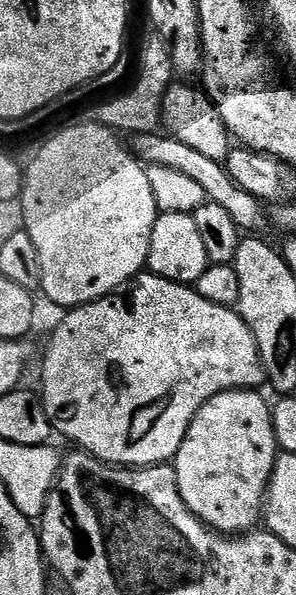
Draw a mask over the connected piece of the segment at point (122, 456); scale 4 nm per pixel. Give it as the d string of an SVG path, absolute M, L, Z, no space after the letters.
M142 271L120 291L110 293L108 297L101 297L98 301L70 308L66 313L69 314L58 323L57 330L45 349L45 366L41 369L41 389L39 388L41 406L45 409L47 419L53 424L54 434L62 433L67 440L77 444L74 446L78 450L89 453L107 465L148 467L172 462L203 403L207 403L215 395L226 393L229 389L256 390L261 387L257 385L266 384L265 368L261 362L259 347L255 343L255 335L236 308L219 307L217 303L211 303L211 299L203 299L203 295L199 295L196 288L156 277L154 273Z

